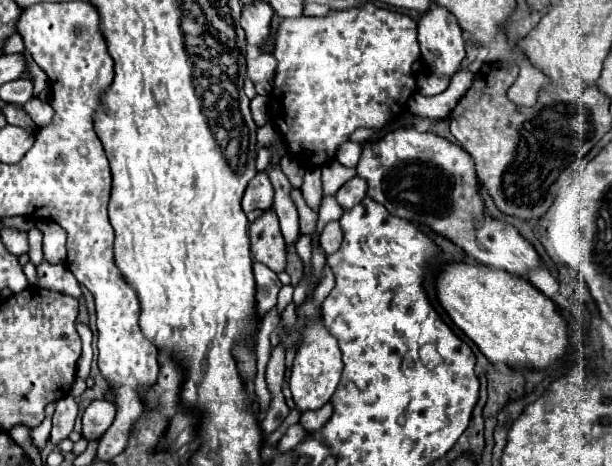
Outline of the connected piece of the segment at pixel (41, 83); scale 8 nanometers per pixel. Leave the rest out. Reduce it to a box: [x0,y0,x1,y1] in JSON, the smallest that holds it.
[26,61,48,97]

